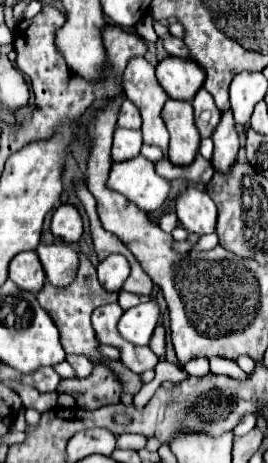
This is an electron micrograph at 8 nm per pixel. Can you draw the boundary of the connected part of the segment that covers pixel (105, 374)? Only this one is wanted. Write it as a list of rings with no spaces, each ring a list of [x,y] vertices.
[[[96,364],[88,378],[62,380],[56,392],[74,396],[80,408],[98,410],[108,404],[118,404],[122,388],[118,388],[118,378],[106,366]]]

